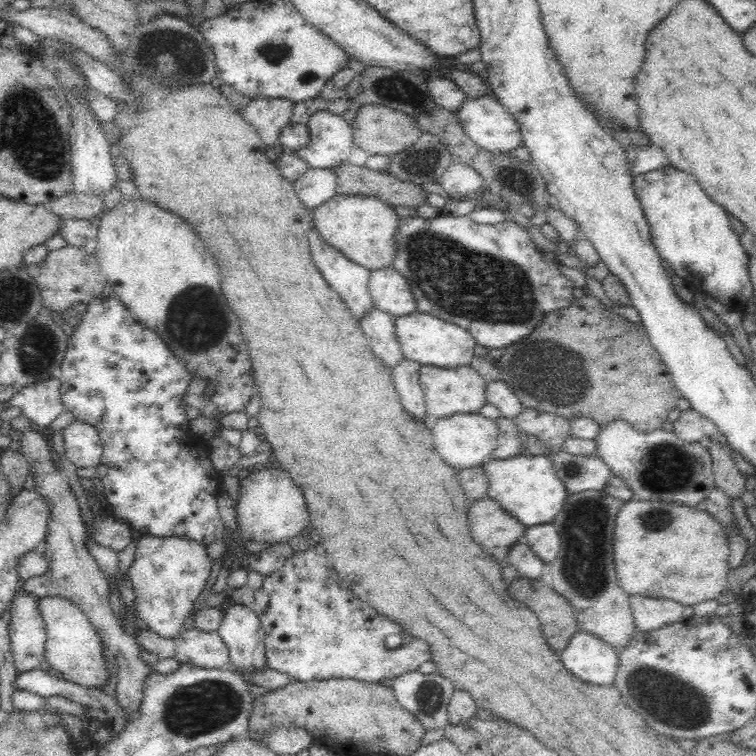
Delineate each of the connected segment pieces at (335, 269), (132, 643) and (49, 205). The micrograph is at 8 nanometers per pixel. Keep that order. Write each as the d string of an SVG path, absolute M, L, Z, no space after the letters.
M314 228L310 230L310 246L316 268L322 272L330 288L342 296L350 313L360 322L374 308L368 291L371 271L331 248Z
M26 429L20 442L23 455L29 462L31 474L35 476L35 491L50 503L50 518L48 534L41 545L41 550L48 558L49 567L42 576L22 581L19 590L26 595L36 597L61 596L70 599L86 613L105 644L107 652L115 654L115 663L118 664L115 692L117 702L122 709L126 709L132 715L140 707L144 680L154 668L150 669L150 666L142 662L140 659L141 647L138 646L135 635L126 633L120 627L120 623L110 607L108 577L98 568L94 557L86 549L84 538L87 536L87 531L84 522L82 522L78 502L72 489L68 487L66 477L52 465L52 460L56 455L51 450L52 448L48 447L48 440L40 432Z
M68 192L44 203L46 209L64 219L93 219L102 212L103 196Z

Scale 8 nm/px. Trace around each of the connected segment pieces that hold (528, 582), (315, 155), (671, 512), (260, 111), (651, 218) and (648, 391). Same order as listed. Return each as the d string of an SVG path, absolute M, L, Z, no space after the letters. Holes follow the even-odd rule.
M520 576L510 584L510 596L514 600L522 602L524 606L528 606L538 617L542 638L552 650L562 650L573 634L579 631L572 605L563 596L560 596L549 582L542 584L540 578L532 579Z
M318 110L307 122L310 140L294 155L302 157L309 168L333 168L351 160L353 130L341 115Z
M628 500L624 502L623 506L620 507L618 514L615 518L614 524L614 540L613 540L613 557L614 557L614 568L616 569L616 580L618 586L626 591L628 596L642 595L642 597L648 598L667 598L680 604L686 606L693 606L693 604L698 604L699 602L704 602L704 600L715 599L718 595L721 595L727 588L728 572L730 572L729 567L729 540L727 539L726 530L723 528L721 523L719 523L715 517L713 517L708 511L702 511L697 506L690 507L682 504L677 504L672 502L654 502L654 501L638 501L638 500ZM652 516L662 516L662 520L668 520L664 528L648 528L648 520Z
M255 98L242 110L242 118L260 135L268 146L280 144L282 129L288 126L295 103L282 98Z
M670 164L664 168L658 168L658 170L650 170L646 174L633 176L633 189L649 224L652 241L660 259L668 261L680 278L686 278L692 282L694 282L694 278L698 278L698 280L704 278L704 293L722 304L735 310L748 309L754 294L754 285L752 285L749 273L750 262L740 246L739 237L736 236L728 222L729 214L724 208L716 205L700 190L698 182L692 178L692 175L678 170Z
M588 292L582 298L572 301L570 306L545 314L530 336L522 338L520 342L512 342L512 346L506 346L498 366L504 368L500 370L499 379L508 384L524 409L536 409L565 419L592 417L600 425L603 425L602 422L606 424L610 420L622 419L644 432L662 428L668 412L674 409L675 402L681 397L657 350L651 346L642 324L632 323L617 313L607 311L600 300Z

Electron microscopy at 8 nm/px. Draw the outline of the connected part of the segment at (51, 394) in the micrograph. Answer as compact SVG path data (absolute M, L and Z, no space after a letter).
M49 378L18 390L9 400L10 407L20 409L20 414L39 428L50 427L55 418L64 412L59 378Z

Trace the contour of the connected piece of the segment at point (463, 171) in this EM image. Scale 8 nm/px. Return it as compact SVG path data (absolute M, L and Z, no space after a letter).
M453 161L436 182L451 196L461 198L484 186L483 178L472 166Z

